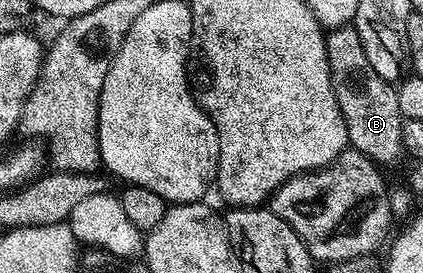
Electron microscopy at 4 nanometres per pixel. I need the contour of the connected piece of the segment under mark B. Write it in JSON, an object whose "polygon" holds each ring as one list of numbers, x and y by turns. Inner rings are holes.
{"polygon":[[353,26,330,29,326,38,333,94,337,98,337,106,341,106,341,118,345,118,348,145,368,156,380,169,388,170,405,156,405,121,401,106,397,106,396,85,373,70,365,55,365,46,361,46,361,38]]}

